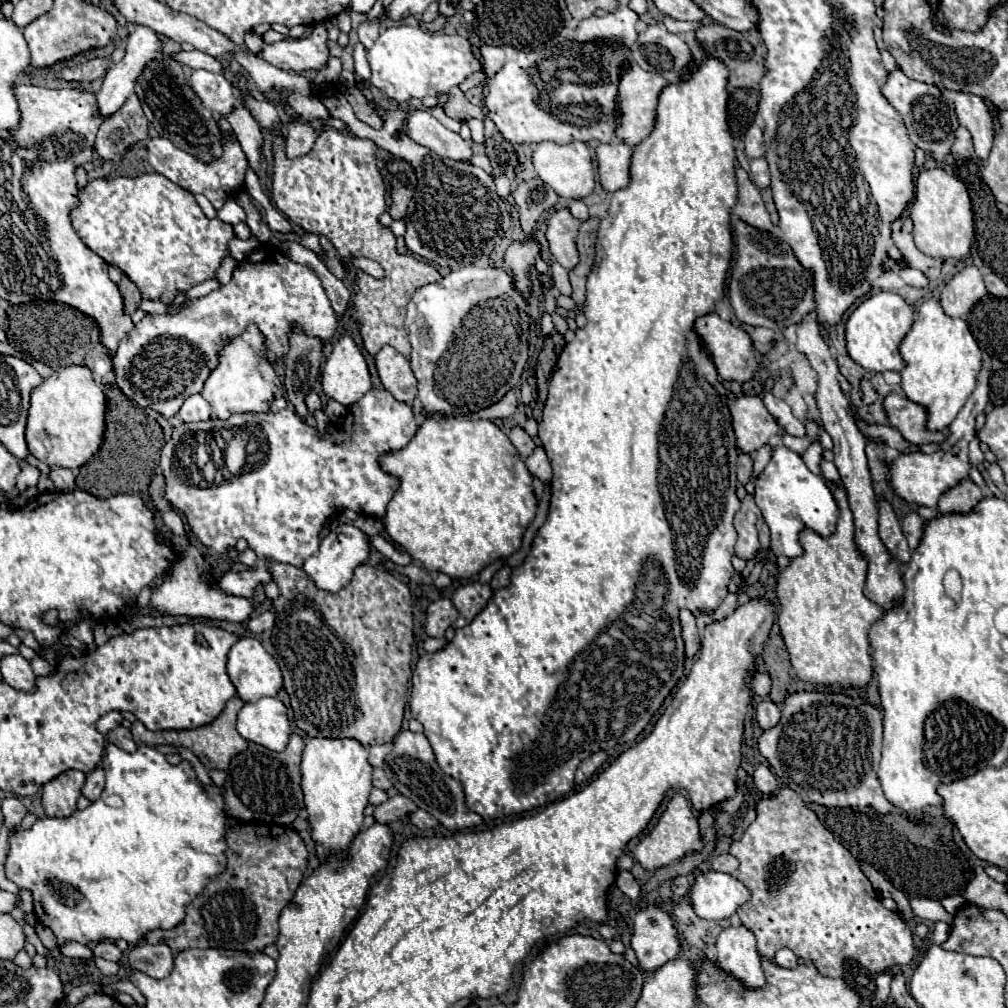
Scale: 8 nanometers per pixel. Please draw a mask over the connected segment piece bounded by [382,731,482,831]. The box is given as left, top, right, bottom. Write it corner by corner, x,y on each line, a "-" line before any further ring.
400,731
394,737
394,749
386,755
382,769
386,771
388,779
402,795
412,799
420,809
428,811
432,817
436,817
446,829
458,831
458,829
468,829
468,827
476,827
482,823
482,817
478,813
472,813
466,807
460,781
456,781
454,777
448,777
438,767
434,753
432,753
432,745
424,733

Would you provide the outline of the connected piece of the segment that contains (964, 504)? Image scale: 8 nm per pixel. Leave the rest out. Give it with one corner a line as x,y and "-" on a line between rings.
962,481
954,489
946,491
938,501
940,513
970,513
980,501
982,491
972,481

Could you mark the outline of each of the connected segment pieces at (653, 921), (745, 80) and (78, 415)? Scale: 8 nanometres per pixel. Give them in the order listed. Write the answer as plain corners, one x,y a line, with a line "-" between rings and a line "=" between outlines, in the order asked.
648,903
636,913
632,949
636,951
640,969
644,971
662,967
682,951
672,915
660,903
=
708,23
708,25
700,25
696,31
694,31
694,39
698,41
698,45
704,49
706,55
710,57
716,57
718,61
722,61
730,75
728,75
728,83
732,87
756,87
764,75
764,53
766,53
766,47
764,47
764,41
760,39
760,33
758,29
750,29
750,31
734,31
734,29
728,29
720,23
=
70,365
54,371
54,375
44,379
44,383
32,391
26,425
30,453
50,467
82,467
102,445
106,429
106,407
106,393
94,381
88,367

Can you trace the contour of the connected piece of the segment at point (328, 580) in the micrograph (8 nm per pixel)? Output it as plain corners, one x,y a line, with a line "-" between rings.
346,523
346,525
338,525
330,535
326,535
320,541
318,553
304,561
304,571
320,589
340,591
344,585
348,585
354,569
360,563
364,563
368,559
368,555
370,555
370,543
368,543
366,533
362,533
358,527

